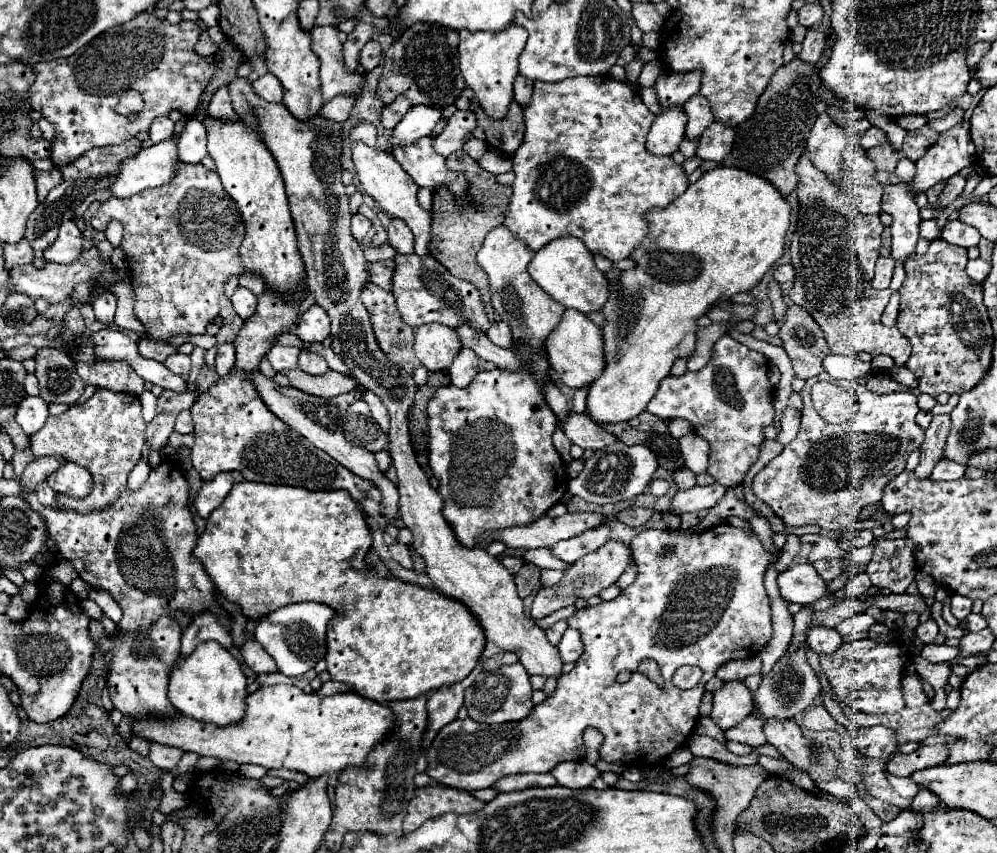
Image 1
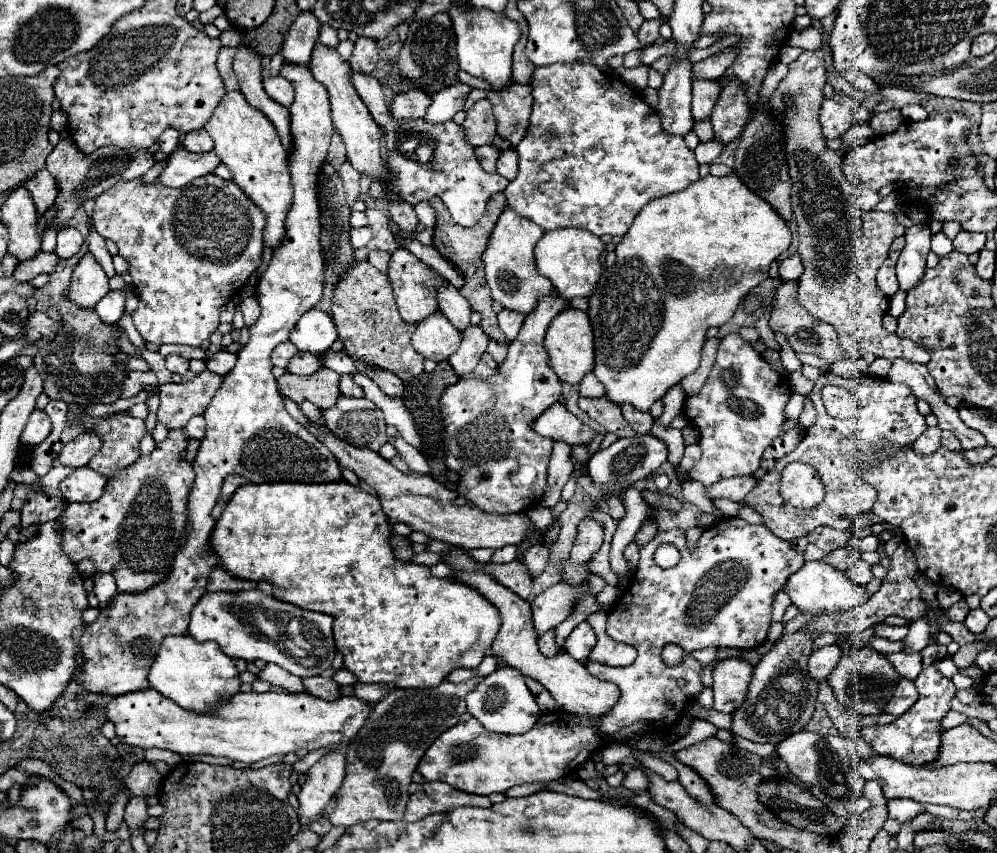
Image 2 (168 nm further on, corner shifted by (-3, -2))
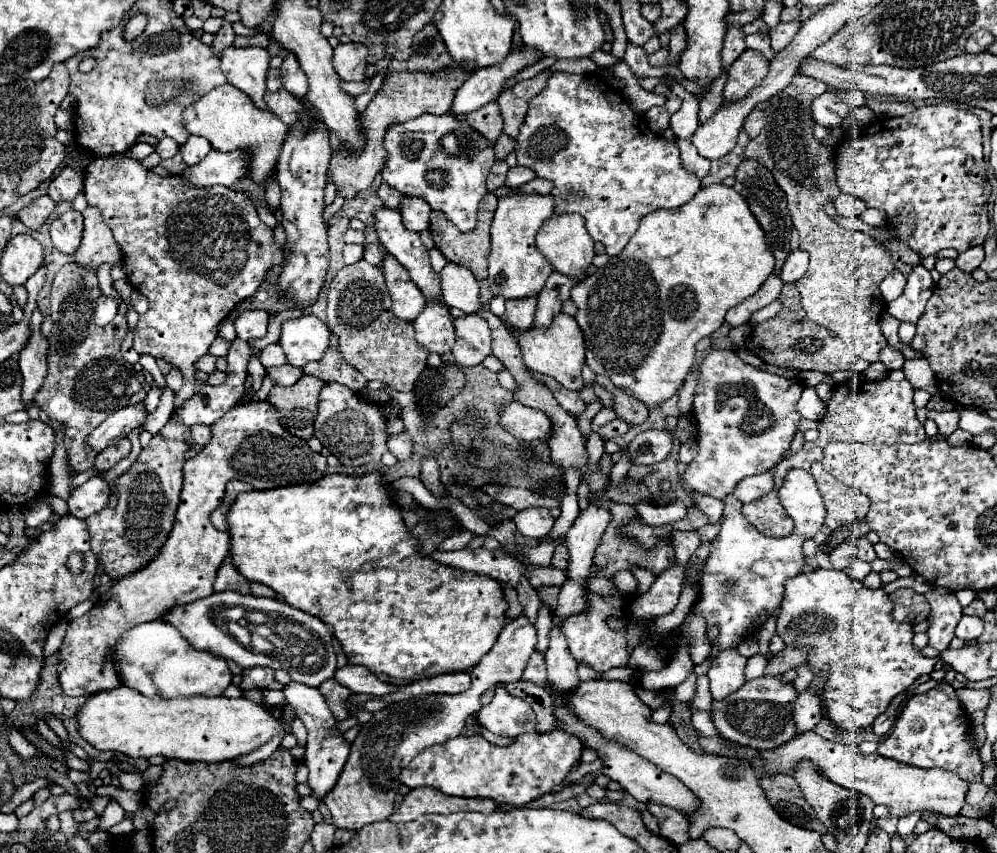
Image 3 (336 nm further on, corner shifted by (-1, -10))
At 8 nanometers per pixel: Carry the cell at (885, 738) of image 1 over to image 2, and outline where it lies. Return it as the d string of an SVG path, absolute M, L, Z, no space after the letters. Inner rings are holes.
M931 664L929 668L925 668L919 674L919 678L915 680L915 686L919 690L919 700L909 708L909 712L901 714L895 722L891 722L887 726L865 728L863 734L871 742L875 754L895 756L897 760L919 766L919 764L929 764L939 758L939 746L941 746L939 738L943 734L941 720L951 710L951 698L955 696L957 688L953 686L953 682L949 678L945 678L937 672L935 664Z

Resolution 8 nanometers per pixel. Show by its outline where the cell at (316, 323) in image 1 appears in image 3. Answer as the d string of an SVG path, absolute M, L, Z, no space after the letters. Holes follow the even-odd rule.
M305 314L301 318L283 322L279 344L285 348L287 362L303 368L311 360L321 360L329 348L329 338L329 328L319 318Z

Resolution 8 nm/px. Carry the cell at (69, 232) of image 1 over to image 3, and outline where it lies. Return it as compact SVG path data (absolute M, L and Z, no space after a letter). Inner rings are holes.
M69 210L53 220L51 224L51 240L55 248L63 254L73 254L83 236L83 216L77 210Z

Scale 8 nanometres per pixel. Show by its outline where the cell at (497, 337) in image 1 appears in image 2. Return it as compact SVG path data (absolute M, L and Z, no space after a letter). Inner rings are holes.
M503 308L499 312L499 328L503 330L503 334L509 340L513 340L519 334L523 320L525 320L525 314L521 314L521 312L513 312L513 310L507 310L507 308Z

